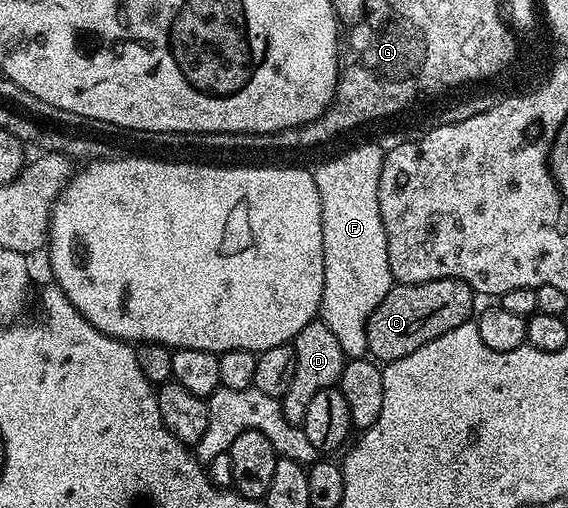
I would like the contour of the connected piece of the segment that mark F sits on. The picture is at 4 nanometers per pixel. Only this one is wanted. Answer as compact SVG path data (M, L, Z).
M368 142L322 163L314 170L322 204L324 249L324 283L318 318L326 324L326 328L330 328L330 332L334 332L348 360L368 354L366 324L374 308L382 304L394 285L386 252L386 230L382 228L378 208L378 184L385 153L385 147Z

